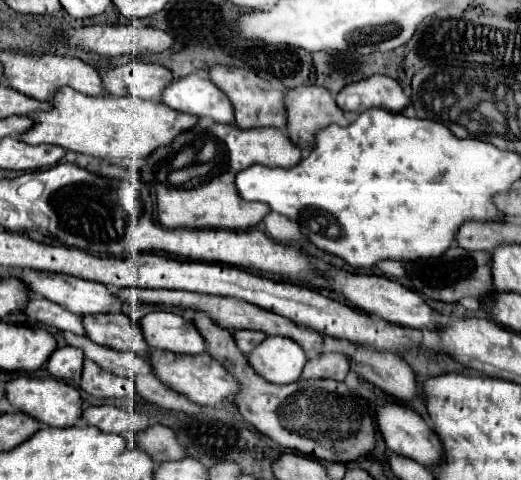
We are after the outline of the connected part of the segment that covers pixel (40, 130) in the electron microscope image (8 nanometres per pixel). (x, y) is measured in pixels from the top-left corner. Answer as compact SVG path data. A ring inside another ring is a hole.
M62 86L50 104L50 110L30 114L34 124L20 134L20 140L26 144L56 144L96 158L146 158L152 150L170 144L174 136L196 124L196 116L172 112L172 108L164 108L160 102L126 96L86 96L68 86Z

